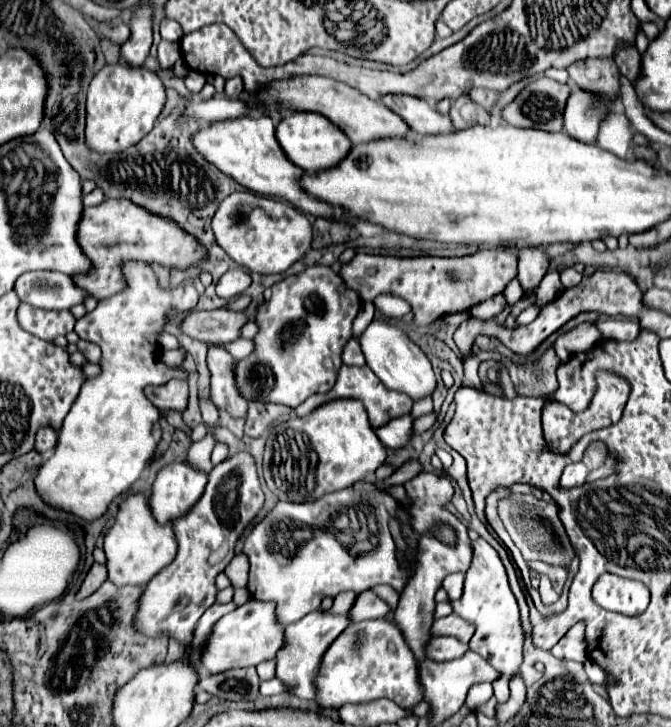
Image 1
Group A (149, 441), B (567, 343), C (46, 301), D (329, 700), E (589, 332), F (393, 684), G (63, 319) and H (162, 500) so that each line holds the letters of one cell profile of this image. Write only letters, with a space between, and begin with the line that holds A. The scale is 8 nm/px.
A
B E
C
D F
G
H

